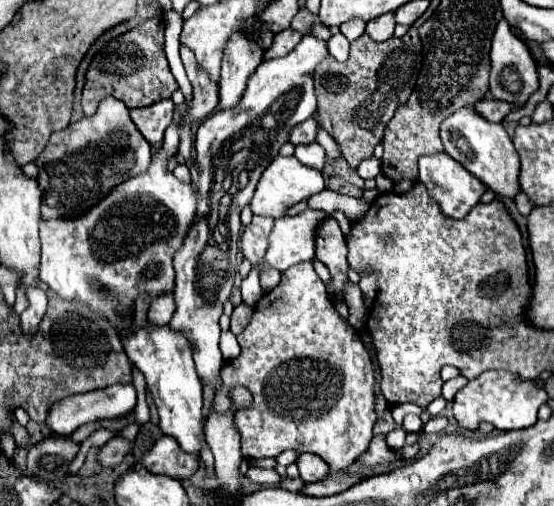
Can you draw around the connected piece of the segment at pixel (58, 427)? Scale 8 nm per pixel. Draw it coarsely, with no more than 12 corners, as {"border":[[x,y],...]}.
{"border":[[116,384],[54,402],[46,426],[72,434],[132,412],[136,390]]}

